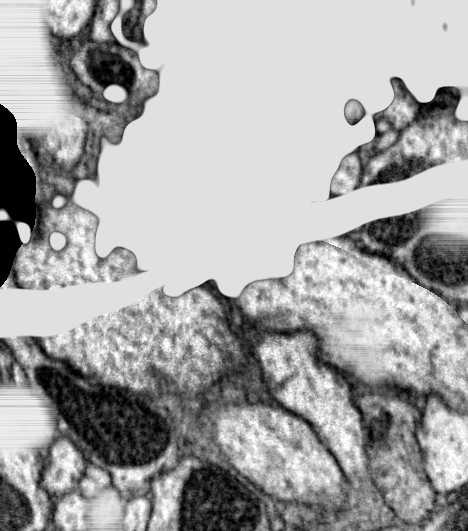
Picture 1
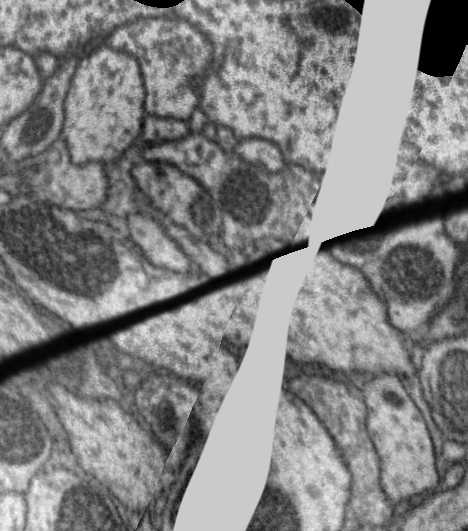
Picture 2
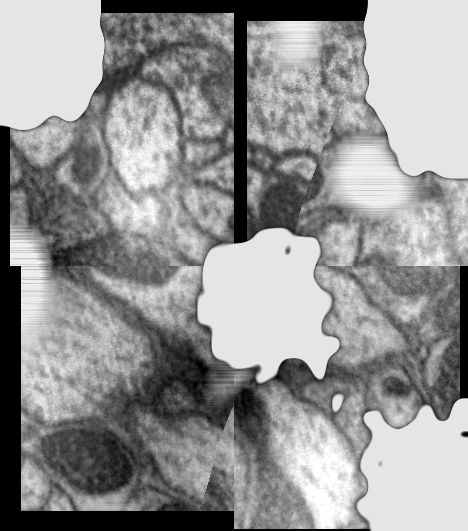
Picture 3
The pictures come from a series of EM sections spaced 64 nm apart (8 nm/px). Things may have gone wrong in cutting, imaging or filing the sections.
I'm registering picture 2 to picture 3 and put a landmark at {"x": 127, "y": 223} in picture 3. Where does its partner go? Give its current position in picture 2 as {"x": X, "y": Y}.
{"x": 67, "y": 196}

